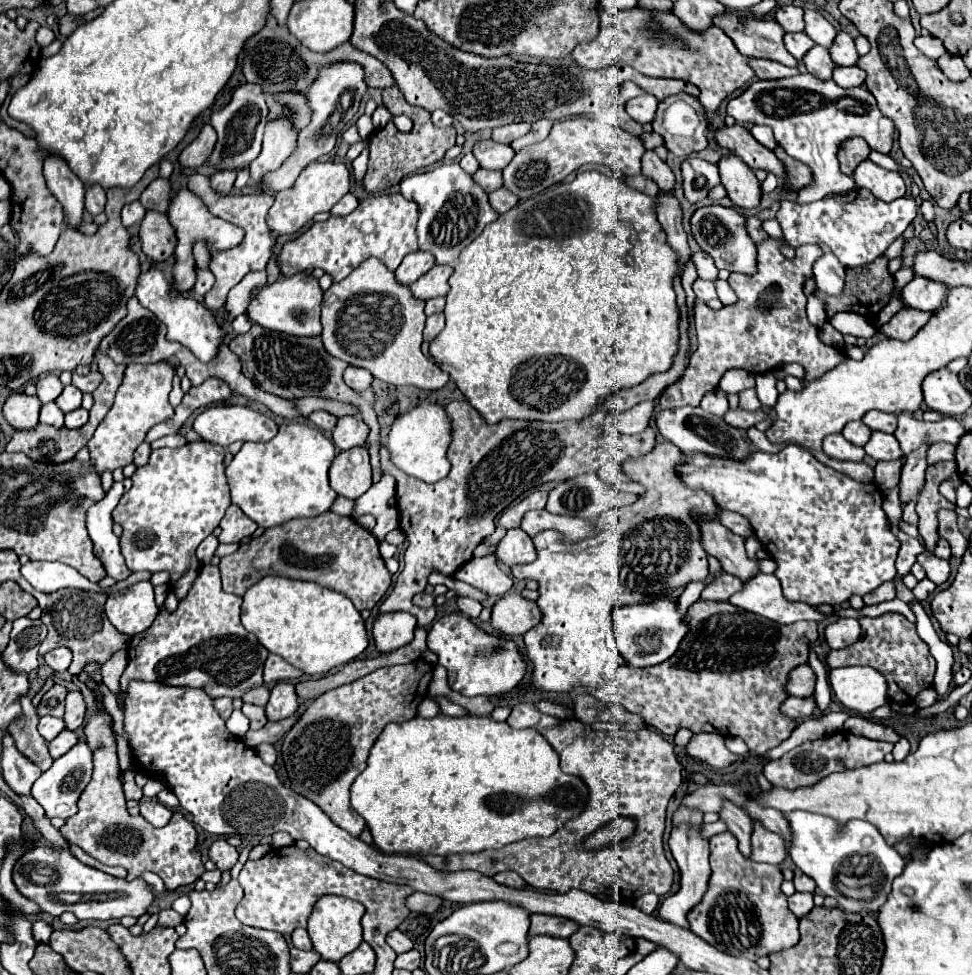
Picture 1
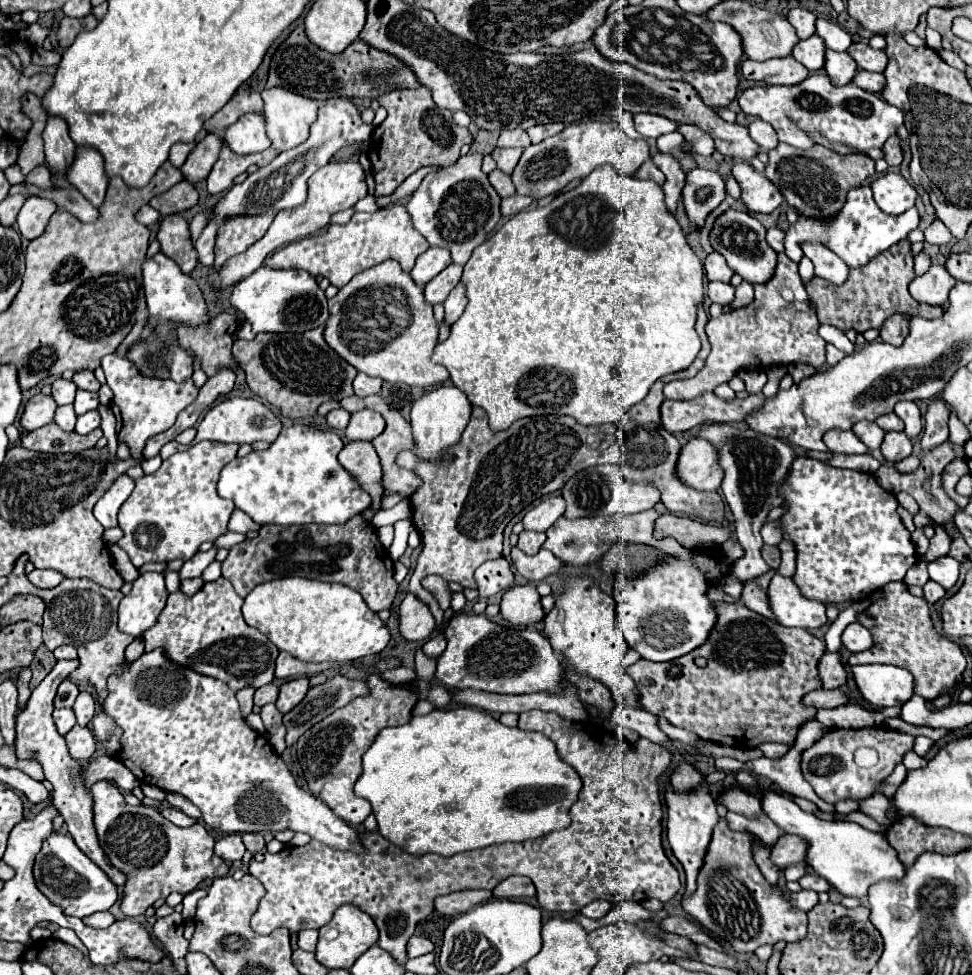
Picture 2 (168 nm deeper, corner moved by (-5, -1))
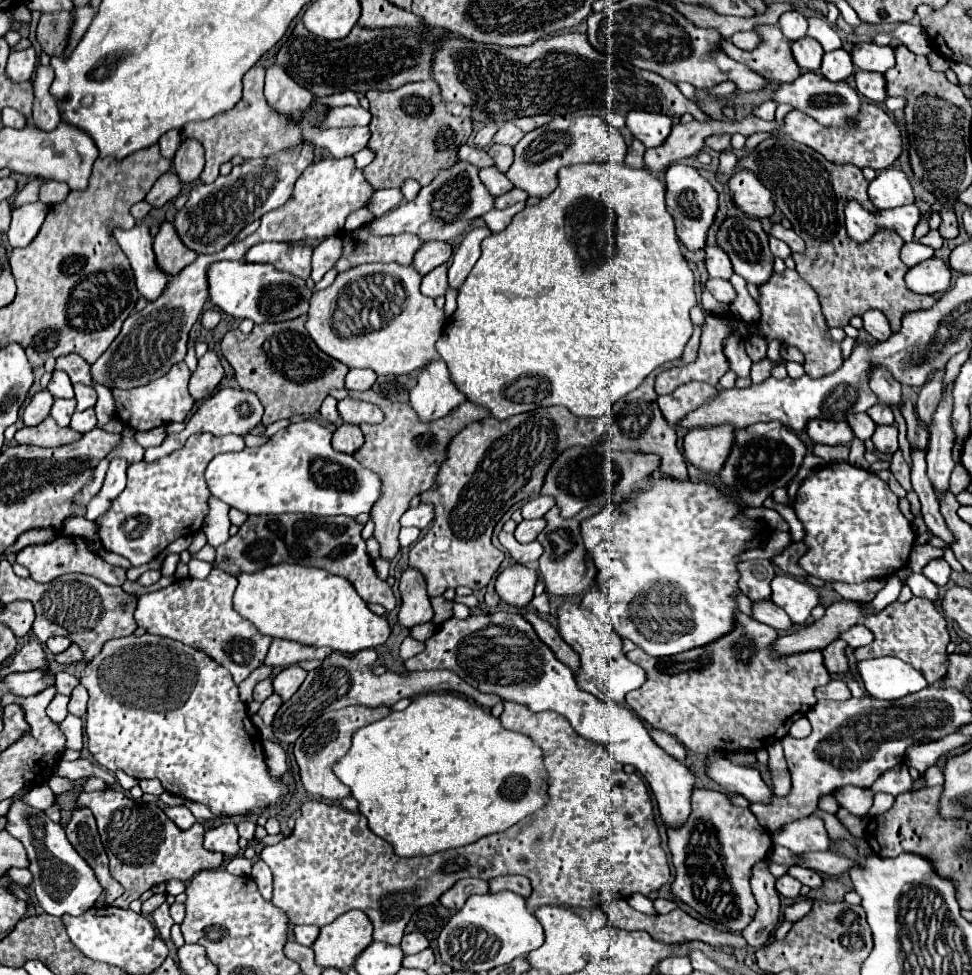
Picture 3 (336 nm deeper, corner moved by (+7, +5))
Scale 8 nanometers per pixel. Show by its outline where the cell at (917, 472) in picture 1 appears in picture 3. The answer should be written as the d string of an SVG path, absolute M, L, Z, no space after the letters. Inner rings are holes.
M938 370L932 380L928 380L920 394L918 394L918 402L916 402L916 416L920 418L920 422L924 426L930 424L930 418L934 414L934 410L938 408L938 402L942 400L942 376L944 376L944 370Z

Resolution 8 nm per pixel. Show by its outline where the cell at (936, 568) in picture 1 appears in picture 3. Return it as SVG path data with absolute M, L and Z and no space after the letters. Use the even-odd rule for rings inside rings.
M936 558L936 560L928 562L924 566L924 570L922 570L922 574L926 578L930 578L936 586L944 586L948 582L948 578L950 578L950 572L952 572L952 568L948 566L948 562L944 558Z

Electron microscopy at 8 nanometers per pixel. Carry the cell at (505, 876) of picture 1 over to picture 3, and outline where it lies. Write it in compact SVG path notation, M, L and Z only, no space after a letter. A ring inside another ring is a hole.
M498 876L498 878L490 880L488 884L490 884L490 892L510 890L510 892L516 892L524 898L528 898L530 892L532 892L530 880L526 880L526 876Z

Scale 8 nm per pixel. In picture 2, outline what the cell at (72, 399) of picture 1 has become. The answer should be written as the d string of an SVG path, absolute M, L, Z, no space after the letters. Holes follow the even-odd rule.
M78 390L76 400L74 400L74 410L76 414L86 414L90 410L96 410L100 406L98 392L88 392L88 390Z

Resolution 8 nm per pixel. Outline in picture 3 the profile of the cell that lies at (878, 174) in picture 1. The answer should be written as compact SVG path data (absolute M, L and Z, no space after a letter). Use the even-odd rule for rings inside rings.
M896 168L880 170L880 174L868 186L868 196L878 210L906 206L914 202L914 194L908 178L904 176L904 172Z

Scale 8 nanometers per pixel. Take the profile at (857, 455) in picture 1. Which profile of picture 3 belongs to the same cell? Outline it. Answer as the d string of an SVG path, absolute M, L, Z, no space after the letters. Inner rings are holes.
M814 418L808 422L806 432L812 438L812 442L828 444L828 446L850 444L854 440L854 434L852 434L852 428L848 426L848 422L832 422L832 420Z

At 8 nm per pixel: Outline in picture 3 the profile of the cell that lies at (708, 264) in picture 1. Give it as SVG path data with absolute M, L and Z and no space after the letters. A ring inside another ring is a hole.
M706 246L706 270L710 278L724 278L728 280L732 276L732 264L730 258L718 248L718 246Z

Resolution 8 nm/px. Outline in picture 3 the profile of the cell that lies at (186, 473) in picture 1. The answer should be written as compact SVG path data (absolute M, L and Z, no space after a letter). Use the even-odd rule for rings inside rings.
M204 432L190 436L182 450L176 450L152 464L130 464L124 492L114 498L108 512L96 520L100 526L98 536L102 546L128 558L132 566L142 566L148 564L158 554L158 550L164 550L176 538L196 534L210 512L210 490L204 480L208 462L216 454L236 452L242 448L242 436L214 436Z

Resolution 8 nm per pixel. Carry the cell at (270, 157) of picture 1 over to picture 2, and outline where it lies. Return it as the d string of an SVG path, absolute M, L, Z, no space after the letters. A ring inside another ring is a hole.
M268 88L262 92L266 132L272 140L272 148L284 152L302 144L310 126L318 116L320 102L306 96L298 96L286 88Z

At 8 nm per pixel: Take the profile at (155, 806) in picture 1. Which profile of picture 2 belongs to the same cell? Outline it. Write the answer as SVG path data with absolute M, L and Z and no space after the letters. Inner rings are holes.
M164 806L160 812L162 812L162 816L166 816L166 820L170 820L176 826L194 826L198 822L196 818L190 818L184 812L180 812L176 808L170 808L170 806Z

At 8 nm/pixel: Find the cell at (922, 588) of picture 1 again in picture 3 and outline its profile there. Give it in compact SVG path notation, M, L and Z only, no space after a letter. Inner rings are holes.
M910 574L906 584L910 586L914 596L922 596L922 598L928 598L928 600L938 598L938 586L932 580L928 580L924 574Z

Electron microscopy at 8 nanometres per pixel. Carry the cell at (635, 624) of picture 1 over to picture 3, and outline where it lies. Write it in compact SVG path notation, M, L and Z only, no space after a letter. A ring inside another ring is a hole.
M650 474L650 478L642 484L642 490L638 494L632 494L632 498L628 502L622 502L620 506L608 506L600 514L594 514L592 518L586 518L582 522L584 546L586 546L590 558L596 566L594 581L601 593L601 598L598 598L594 605L588 605L588 610L592 610L593 614L604 621L609 620L610 624L614 626L614 630L620 634L620 638L632 640L646 654L656 656L656 658L672 656L672 654L678 654L678 652L684 652L684 650L690 650L696 646L704 646L704 644L710 644L712 640L728 634L734 626L734 610L736 610L736 602L732 596L738 590L738 584L736 584L738 582L738 570L736 570L734 556L746 550L744 544L750 538L760 536L760 532L754 532L754 520L740 516L740 510L742 508L732 498L720 494L714 486L708 486L704 482L698 482L698 484L690 482L690 480L688 482L676 482L670 478L660 478L660 476Z

